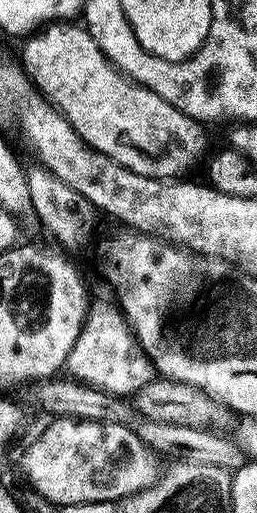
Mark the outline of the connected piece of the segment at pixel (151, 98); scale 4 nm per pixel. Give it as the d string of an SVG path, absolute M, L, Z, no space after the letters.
M53 23L36 35L26 38L27 46L23 49L22 60L33 76L34 84L54 101L87 144L115 160L121 167L128 168L137 175L155 178L179 179L187 175L207 149L204 126L194 117L186 117L180 109L161 99L161 95L120 73L107 60L86 28L79 23L71 24L75 23Z

